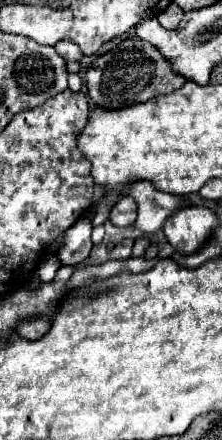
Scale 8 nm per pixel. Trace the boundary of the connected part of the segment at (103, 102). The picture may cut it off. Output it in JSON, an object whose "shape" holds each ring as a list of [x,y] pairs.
{"shape":[[[128,36],[114,50],[98,56],[86,74],[88,96],[96,106],[102,108],[124,108],[138,102],[146,102],[158,94],[168,94],[178,90],[186,78],[170,70],[170,62],[162,58],[162,52],[150,42],[140,40],[138,36]]]}

